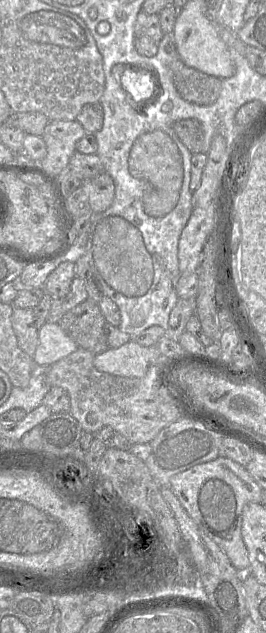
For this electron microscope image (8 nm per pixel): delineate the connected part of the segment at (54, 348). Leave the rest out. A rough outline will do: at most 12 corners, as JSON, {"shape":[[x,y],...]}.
{"shape":[[58,323],[39,328],[33,359],[50,367],[78,349]]}

